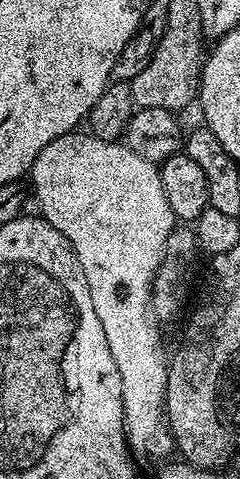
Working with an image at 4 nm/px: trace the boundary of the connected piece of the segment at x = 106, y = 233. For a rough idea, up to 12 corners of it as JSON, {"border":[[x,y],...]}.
{"border":[[91,132],[39,152],[123,384],[138,459],[174,449],[151,299],[175,229],[158,163]]}

